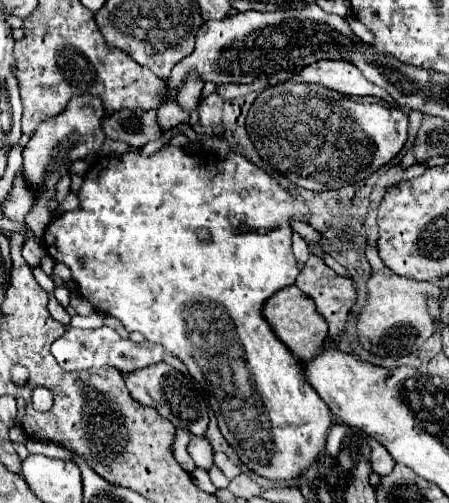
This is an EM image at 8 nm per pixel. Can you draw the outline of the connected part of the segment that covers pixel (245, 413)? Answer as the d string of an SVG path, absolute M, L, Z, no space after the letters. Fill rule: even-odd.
M176 146L160 148L158 152L148 154L148 156L126 152L122 156L98 158L96 164L84 176L84 182L78 190L78 200L80 200L80 206L76 210L62 212L48 224L48 228L44 232L44 244L46 244L48 254L54 260L66 264L72 270L72 276L74 276L74 282L78 284L80 294L94 306L96 312L118 318L128 332L134 332L134 330L142 332L146 336L146 340L162 344L170 354L178 356L186 364L190 376L194 380L198 380L200 384L204 384L204 388L208 388L210 406L218 418L222 436L228 440L228 444L234 448L234 452L240 456L240 460L250 470L254 470L256 474L266 476L270 480L292 480L292 478L300 476L324 452L328 430L334 424L332 412L324 404L324 400L318 396L318 392L306 382L304 368L302 368L300 360L274 334L272 326L266 322L266 318L262 314L262 308L272 294L276 294L278 290L292 286L296 282L298 268L296 268L296 258L292 254L294 230L290 226L290 220L306 220L310 216L310 210L304 204L304 200L298 200L292 192L282 188L272 176L268 176L262 168L258 168L256 164L246 160L242 154L228 152L228 156L224 160L220 160L216 154L212 154L208 150L188 152L188 150L176 148ZM240 224L246 224L250 230L244 234L238 234L236 228ZM196 228L208 228L212 232L212 240L210 242L198 240Z

